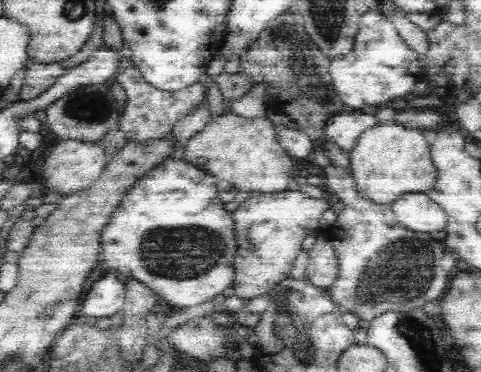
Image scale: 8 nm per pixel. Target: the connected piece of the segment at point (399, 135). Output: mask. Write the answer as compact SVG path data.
M381 123L365 130L358 138L356 147L348 152L350 169L360 195L380 204L392 206L404 193L427 193L437 180L437 169L422 129L400 123Z

